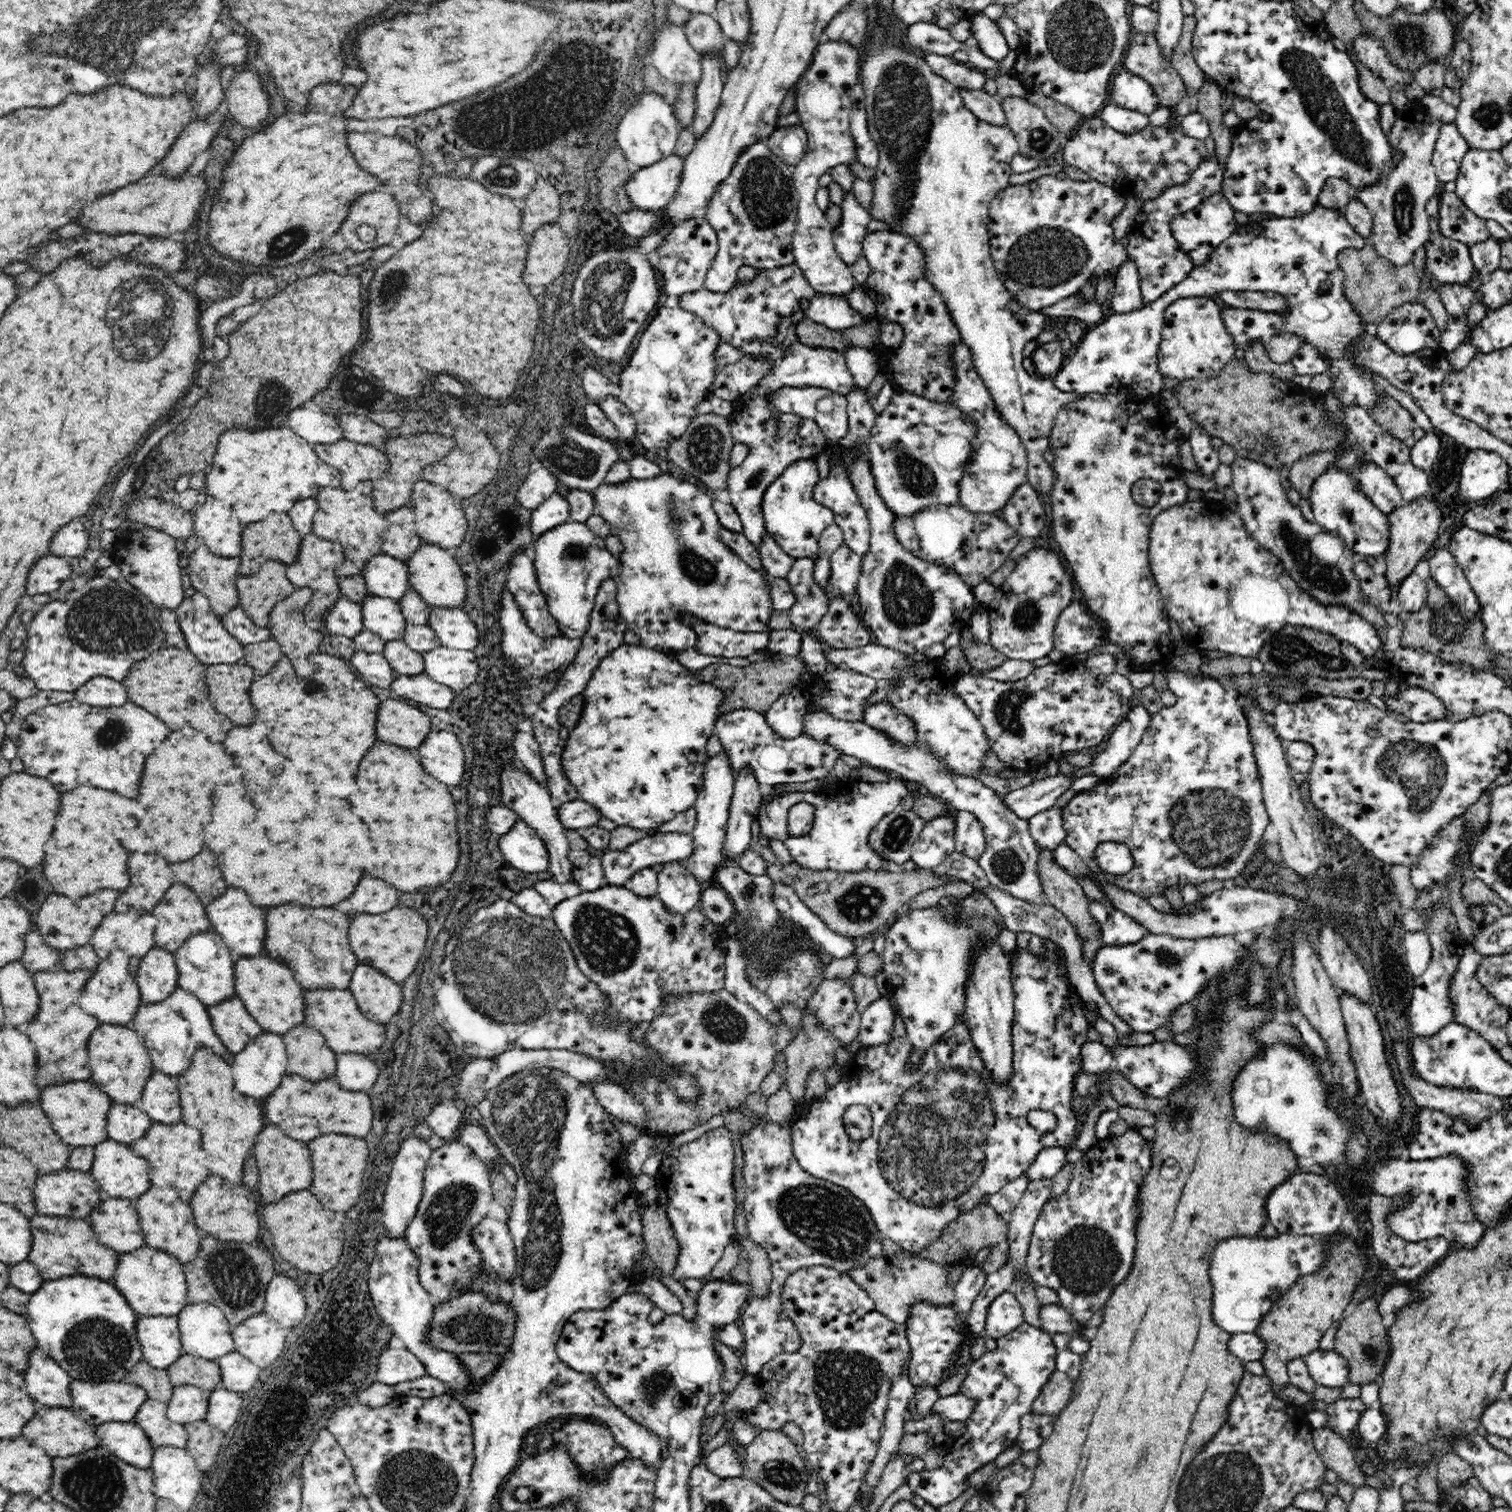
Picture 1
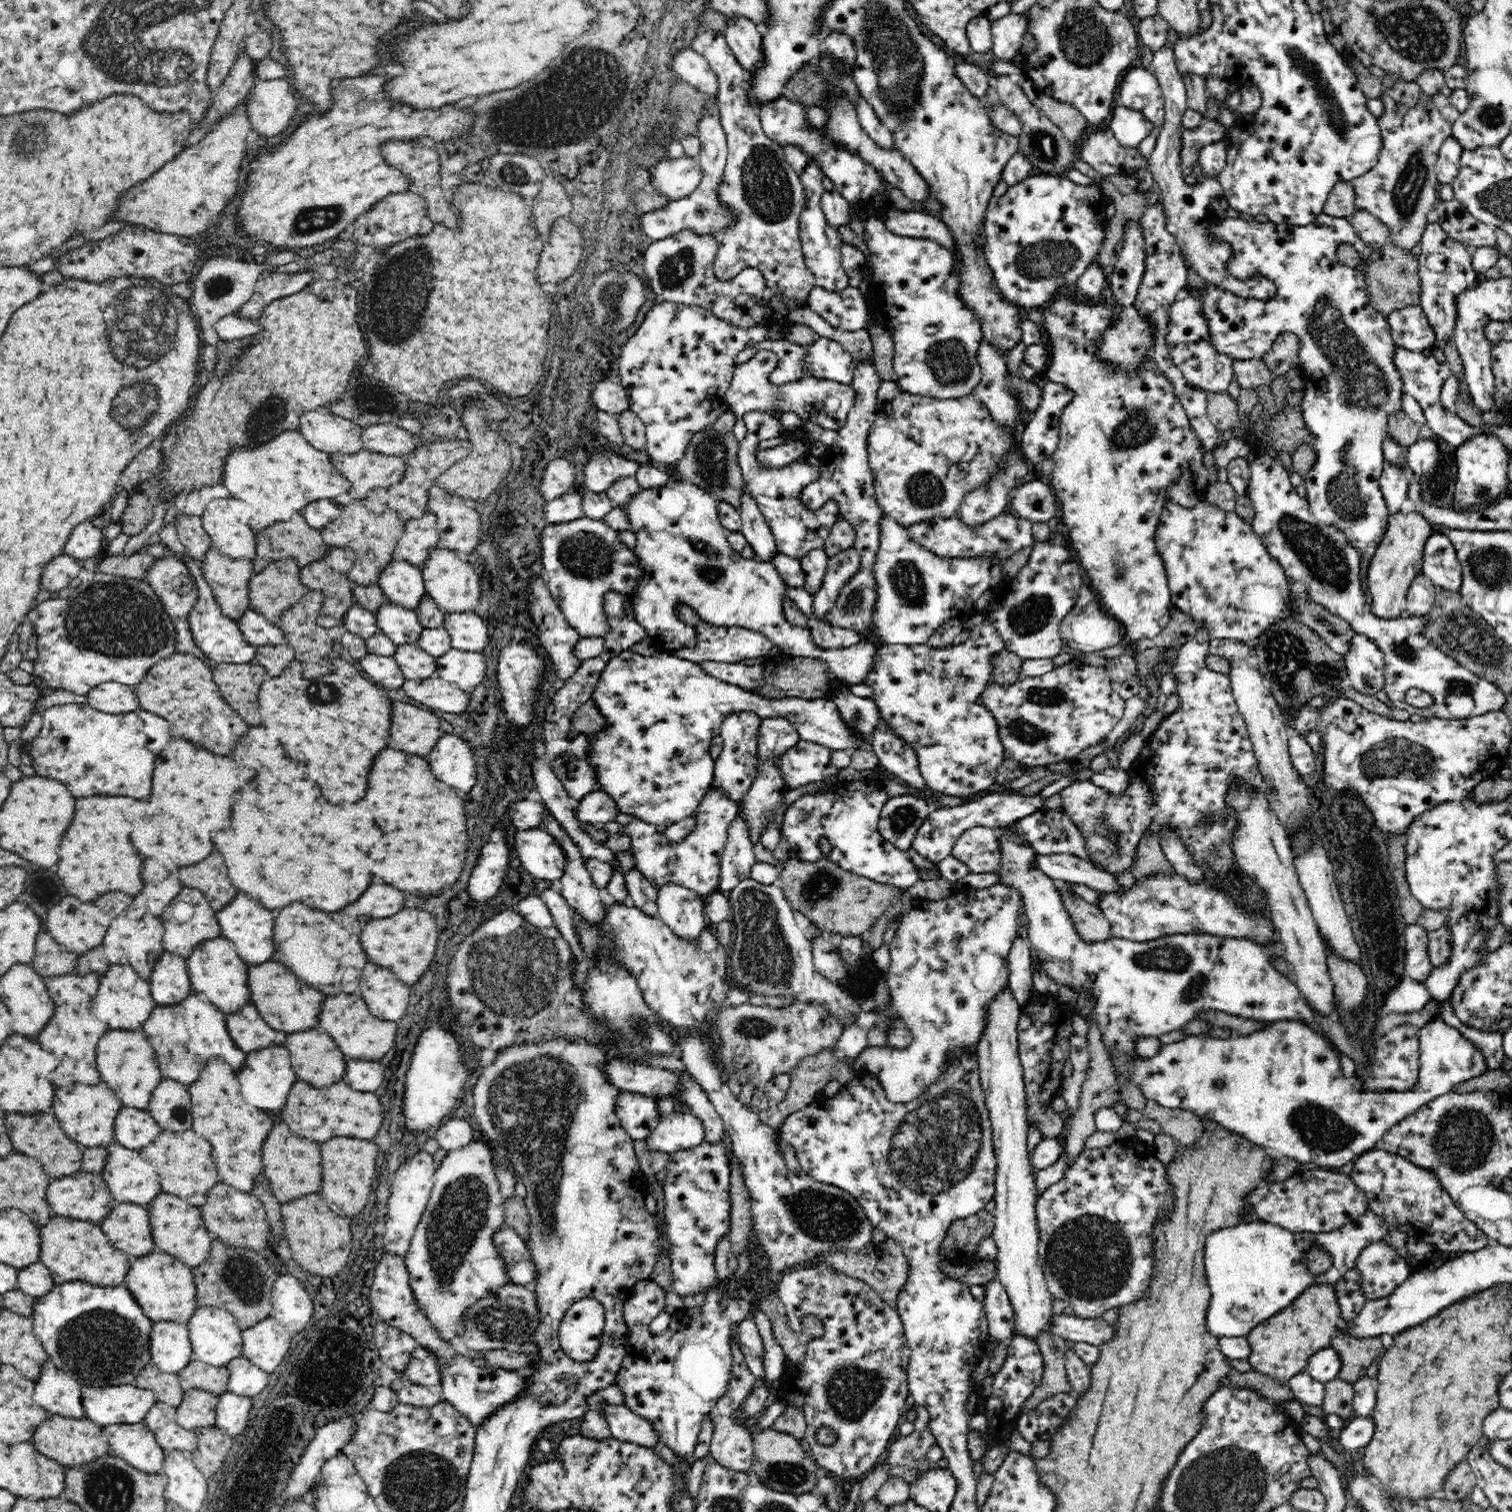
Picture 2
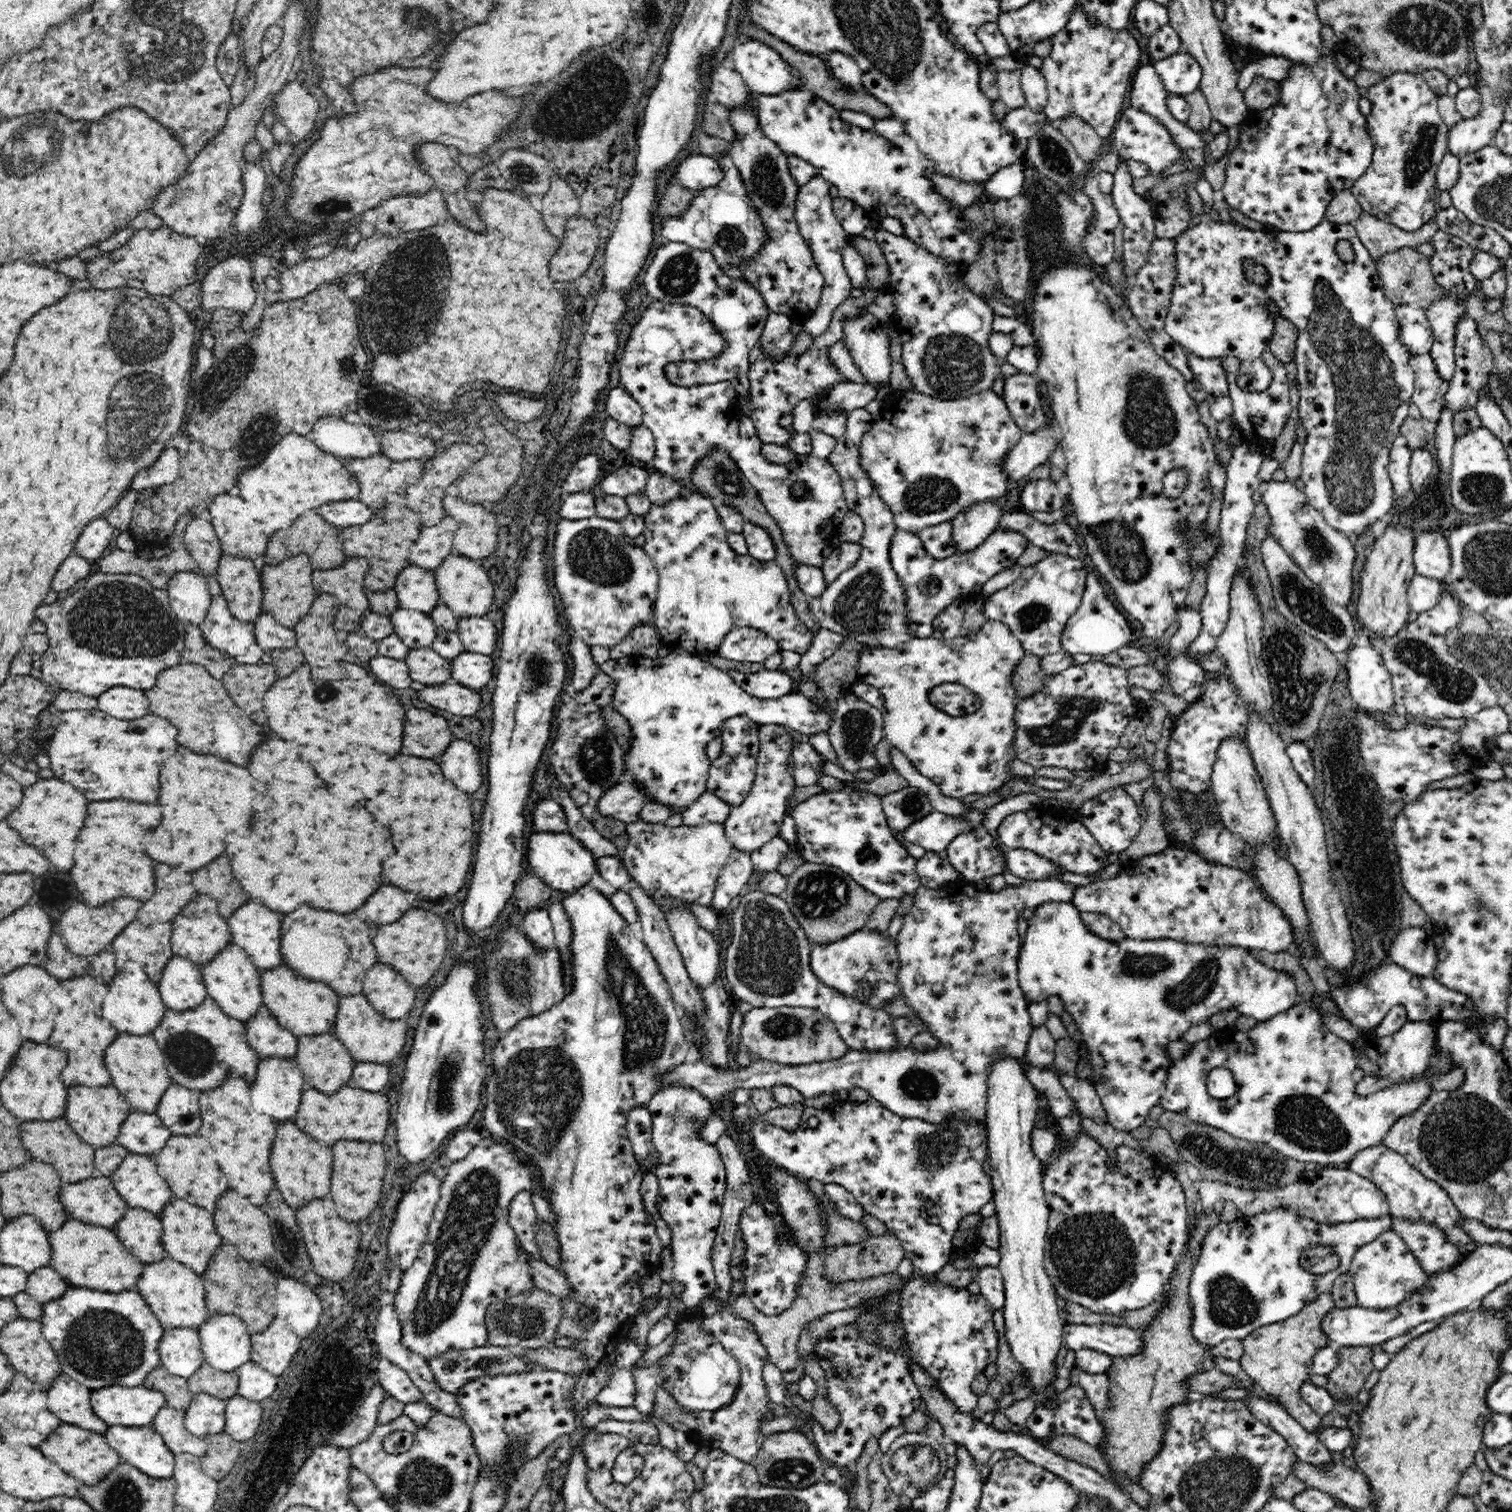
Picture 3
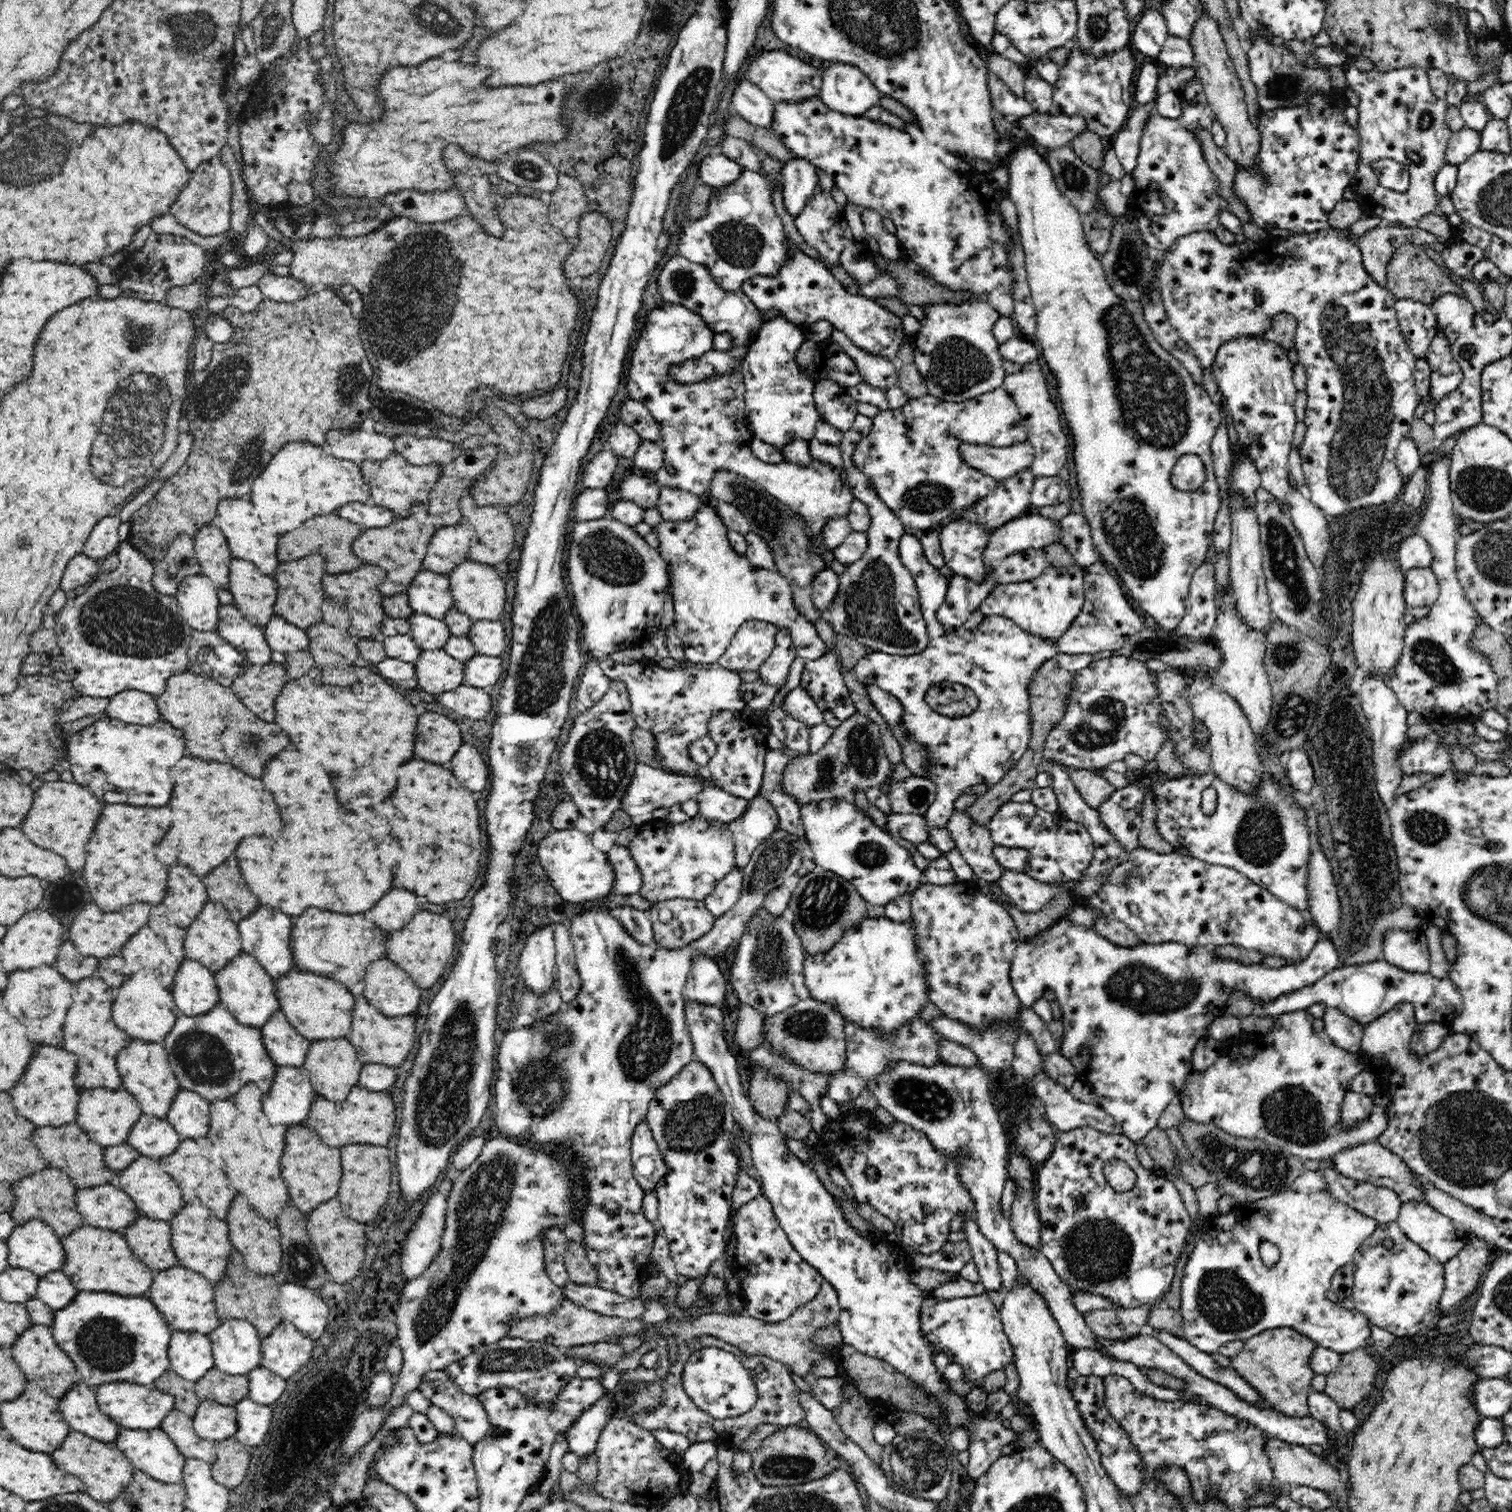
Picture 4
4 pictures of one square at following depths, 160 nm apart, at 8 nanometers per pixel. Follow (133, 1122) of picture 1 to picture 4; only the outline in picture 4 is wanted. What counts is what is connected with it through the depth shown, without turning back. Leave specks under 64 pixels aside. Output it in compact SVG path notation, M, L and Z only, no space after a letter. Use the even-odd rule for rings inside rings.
M146 1114L134 1124L127 1140L135 1152L154 1159L172 1154L180 1144L178 1132L167 1119Z

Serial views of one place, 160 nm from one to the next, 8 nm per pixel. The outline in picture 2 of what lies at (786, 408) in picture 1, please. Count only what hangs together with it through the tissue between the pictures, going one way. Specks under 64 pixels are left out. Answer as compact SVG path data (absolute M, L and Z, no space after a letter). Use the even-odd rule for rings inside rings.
M762 349L746 362L736 363L733 366L733 379L725 392L725 399L730 410L738 418L745 419L769 410L775 410L777 413L794 412L807 423L814 422L823 429L837 431L842 428L851 404L854 403L854 389L851 385L806 376L802 380L776 386L768 381L768 376L776 368L777 362L777 354L774 354L772 350Z

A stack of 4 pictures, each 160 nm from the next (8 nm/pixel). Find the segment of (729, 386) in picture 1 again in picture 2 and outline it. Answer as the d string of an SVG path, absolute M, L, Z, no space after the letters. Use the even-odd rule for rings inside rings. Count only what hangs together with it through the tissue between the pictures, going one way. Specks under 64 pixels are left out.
M785 338L782 340L768 340L758 342L754 346L744 348L742 352L736 354L734 364L746 362L752 358L756 352L762 349L772 350L778 356L776 368L769 374L768 381L776 386L782 386L786 382L794 382L794 380L802 380L805 378L803 374L803 356L806 355L806 347L791 343Z

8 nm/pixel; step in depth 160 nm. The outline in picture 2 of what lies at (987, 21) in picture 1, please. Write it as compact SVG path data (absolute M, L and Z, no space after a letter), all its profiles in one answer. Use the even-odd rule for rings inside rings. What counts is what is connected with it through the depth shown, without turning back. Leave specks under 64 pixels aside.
M1010 13L990 22L992 53L1000 60L1014 59L1022 49L1022 38L1029 33L1025 14Z

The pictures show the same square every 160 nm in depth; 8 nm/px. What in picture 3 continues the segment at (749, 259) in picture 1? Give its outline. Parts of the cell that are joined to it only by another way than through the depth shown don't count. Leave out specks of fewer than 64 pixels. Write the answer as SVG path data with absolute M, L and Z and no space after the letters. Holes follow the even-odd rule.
M736 104L729 108L727 122L733 130L730 156L746 195L758 209L766 229L762 248L750 260L742 260L742 277L762 295L771 312L784 314L796 328L802 327L818 308L823 278L795 222L795 202L801 188L790 175L787 153L760 131L759 120L751 104Z

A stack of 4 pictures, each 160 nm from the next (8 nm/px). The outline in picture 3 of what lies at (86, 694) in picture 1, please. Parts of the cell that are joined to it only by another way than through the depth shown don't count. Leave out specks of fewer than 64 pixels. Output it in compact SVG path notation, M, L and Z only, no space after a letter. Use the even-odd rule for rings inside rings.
M112 686L98 696L98 709L114 718L136 719L150 713L143 690Z

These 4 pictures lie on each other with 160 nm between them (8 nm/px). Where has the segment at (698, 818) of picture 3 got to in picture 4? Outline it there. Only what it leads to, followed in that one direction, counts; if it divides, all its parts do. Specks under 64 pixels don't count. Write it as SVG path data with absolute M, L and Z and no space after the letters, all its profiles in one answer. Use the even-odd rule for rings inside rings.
M707 786L696 796L699 804L698 816L724 823L734 822L748 808L748 799L735 797L716 786Z

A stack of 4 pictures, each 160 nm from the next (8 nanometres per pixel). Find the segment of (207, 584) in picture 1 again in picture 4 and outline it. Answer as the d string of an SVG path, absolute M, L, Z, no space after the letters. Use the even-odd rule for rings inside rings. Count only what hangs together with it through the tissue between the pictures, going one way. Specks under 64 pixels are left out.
M233 558L228 569L228 586L233 595L233 604L248 622L264 627L275 615L274 578L261 574L253 562L242 559Z

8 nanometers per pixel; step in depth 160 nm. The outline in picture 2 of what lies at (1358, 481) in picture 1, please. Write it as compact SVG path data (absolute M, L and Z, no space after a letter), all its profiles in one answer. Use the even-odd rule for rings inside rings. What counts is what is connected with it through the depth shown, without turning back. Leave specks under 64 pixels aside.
M1392 463L1383 466L1382 474L1378 478L1378 488L1382 489L1382 498L1390 514L1397 514L1408 500L1408 473Z

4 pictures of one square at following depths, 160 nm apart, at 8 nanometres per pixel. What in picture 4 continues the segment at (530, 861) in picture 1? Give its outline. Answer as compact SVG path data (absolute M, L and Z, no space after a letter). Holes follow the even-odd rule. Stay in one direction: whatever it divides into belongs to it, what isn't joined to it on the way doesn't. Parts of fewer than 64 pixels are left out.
M576 828L551 830L540 840L537 856L551 884L566 902L585 905L586 902L604 900L614 887L614 867L608 855L592 845L592 833Z

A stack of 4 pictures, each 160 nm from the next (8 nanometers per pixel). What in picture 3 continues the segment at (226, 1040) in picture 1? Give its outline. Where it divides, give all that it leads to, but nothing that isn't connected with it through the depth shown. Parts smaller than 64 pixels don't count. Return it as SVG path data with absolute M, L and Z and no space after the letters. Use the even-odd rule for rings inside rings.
M263 1005L256 1011L244 1027L246 1042L259 1054L260 1060L271 1057L295 1058L299 1038L279 1026L266 1006Z

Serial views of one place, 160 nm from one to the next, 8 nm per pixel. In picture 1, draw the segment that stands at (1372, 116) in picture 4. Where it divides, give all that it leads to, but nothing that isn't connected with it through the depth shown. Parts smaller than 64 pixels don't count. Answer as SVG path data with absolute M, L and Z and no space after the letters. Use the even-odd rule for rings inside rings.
M1420 101L1412 103L1412 107L1404 114L1398 114L1394 124L1388 132L1387 138L1392 143L1393 149L1401 153L1400 164L1396 169L1387 173L1383 180L1372 188L1365 190L1356 189L1354 195L1361 200L1372 214L1370 235L1367 236L1366 243L1374 248L1375 256L1380 256L1390 261L1395 268L1402 268L1412 261L1412 256L1417 248L1424 246L1430 234L1429 214L1425 211L1428 200L1438 192L1439 179L1437 178L1435 167L1433 166L1433 152L1435 142L1440 134L1443 122L1432 117L1421 107Z

